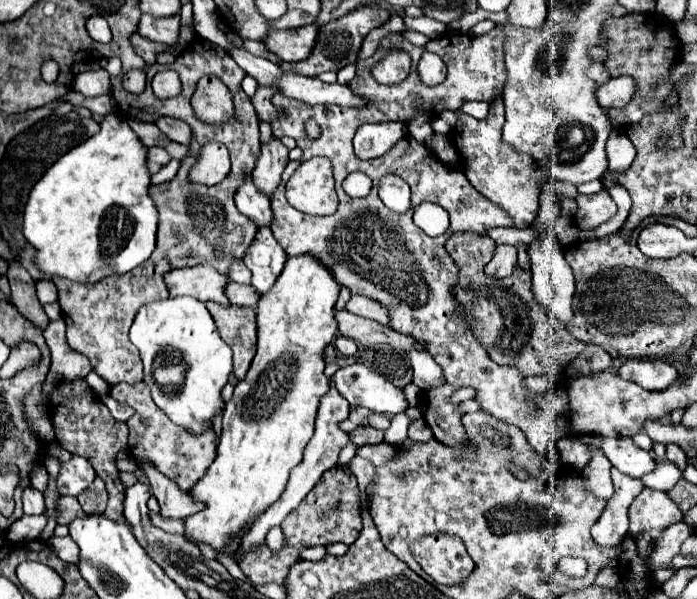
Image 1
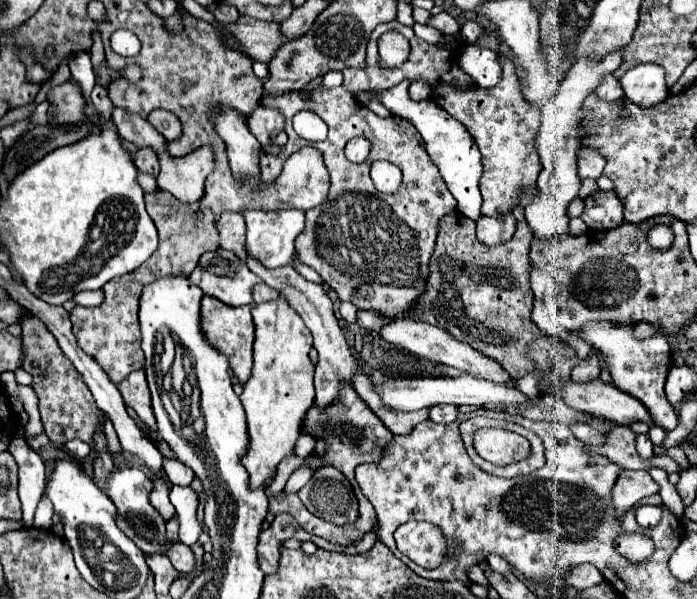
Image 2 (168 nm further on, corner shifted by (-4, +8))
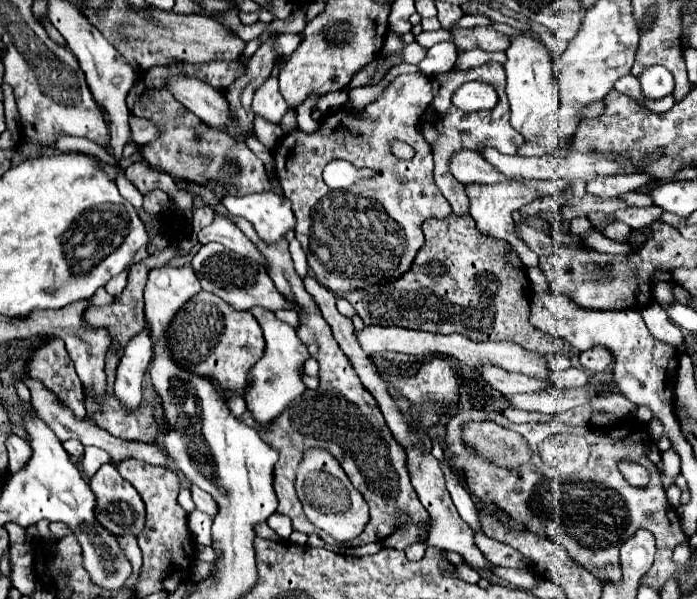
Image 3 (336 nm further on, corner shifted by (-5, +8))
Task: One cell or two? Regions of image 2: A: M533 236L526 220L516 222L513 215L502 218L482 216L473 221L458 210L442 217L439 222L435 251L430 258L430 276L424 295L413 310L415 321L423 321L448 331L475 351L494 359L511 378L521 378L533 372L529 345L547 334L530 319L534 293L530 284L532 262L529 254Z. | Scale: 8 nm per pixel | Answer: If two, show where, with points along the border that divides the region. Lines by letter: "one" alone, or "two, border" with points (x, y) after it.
A: two, border (476, 222), (475, 235), (488, 246), (508, 241), (513, 235), (516, 222)

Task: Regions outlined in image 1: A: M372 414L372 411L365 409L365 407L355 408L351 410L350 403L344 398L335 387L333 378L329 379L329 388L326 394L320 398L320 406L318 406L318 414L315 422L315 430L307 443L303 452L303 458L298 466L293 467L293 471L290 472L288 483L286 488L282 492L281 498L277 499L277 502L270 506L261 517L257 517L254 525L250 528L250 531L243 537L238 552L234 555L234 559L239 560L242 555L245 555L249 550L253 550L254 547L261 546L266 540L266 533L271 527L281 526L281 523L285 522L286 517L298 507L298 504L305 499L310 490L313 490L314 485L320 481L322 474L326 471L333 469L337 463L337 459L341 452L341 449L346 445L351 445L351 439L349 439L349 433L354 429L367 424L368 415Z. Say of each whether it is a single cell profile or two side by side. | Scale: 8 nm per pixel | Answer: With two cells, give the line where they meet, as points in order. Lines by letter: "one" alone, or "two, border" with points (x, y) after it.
A: two, border (351, 410), (348, 416), (338, 425), (348, 433)

